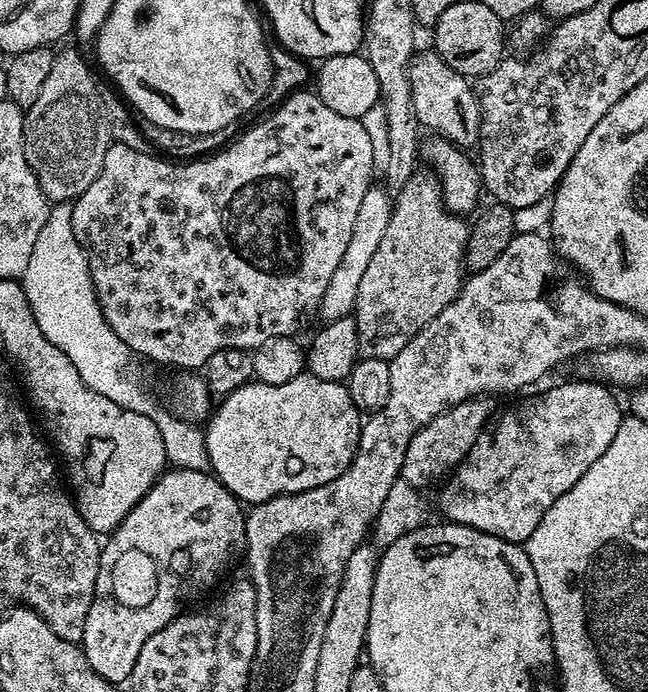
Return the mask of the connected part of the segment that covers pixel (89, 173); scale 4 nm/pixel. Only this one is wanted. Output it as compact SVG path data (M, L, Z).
M72 48L57 51L52 58L52 69L43 84L34 106L24 112L24 149L26 162L34 170L42 190L52 202L72 202L83 194L98 178L106 150L110 143L106 117L102 111L101 93L96 93L96 76L88 64Z

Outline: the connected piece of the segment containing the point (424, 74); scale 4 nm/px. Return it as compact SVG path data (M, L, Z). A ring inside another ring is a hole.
M420 50L413 55L408 65L408 77L412 105L421 125L461 150L475 149L480 142L480 103L476 101L476 90L469 77L450 70L434 50Z

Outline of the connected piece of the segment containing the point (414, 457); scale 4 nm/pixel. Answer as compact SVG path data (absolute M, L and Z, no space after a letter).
M488 398L467 400L438 414L438 418L422 426L422 430L418 430L414 438L410 438L410 446L406 446L406 458L402 458L400 479L421 490L427 489L427 484L432 484L435 480L443 481L468 457L468 451L474 446L478 434L482 434L482 430L493 419L494 407L492 408L490 401Z

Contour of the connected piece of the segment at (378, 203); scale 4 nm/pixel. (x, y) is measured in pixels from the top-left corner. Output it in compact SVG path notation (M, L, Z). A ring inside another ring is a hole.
M383 187L380 188L368 188L358 205L358 218L354 222L354 234L350 234L350 246L346 246L346 254L342 254L342 262L338 270L334 270L334 278L330 278L330 286L326 286L326 294L318 309L319 315L324 315L325 321L353 315L362 274L366 274L366 266L370 266L370 258L374 258L378 242L382 242L382 234L386 234L386 222L390 222L394 207L393 197Z

